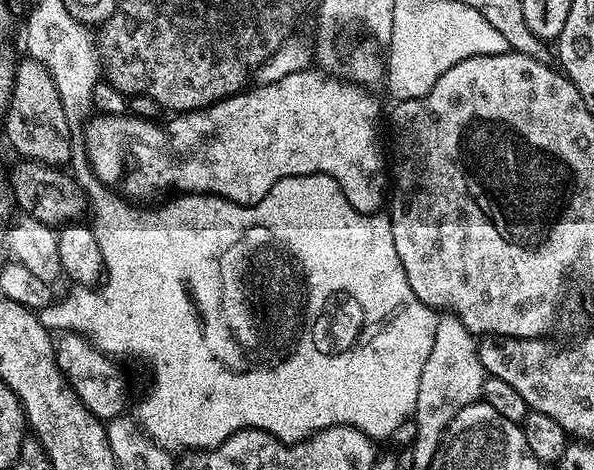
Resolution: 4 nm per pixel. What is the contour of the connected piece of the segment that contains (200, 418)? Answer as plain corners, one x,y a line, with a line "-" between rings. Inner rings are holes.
73,146
70,174
84,190
90,211
95,214
92,223
98,249
102,249
106,278
99,289
73,286
73,291
65,299
57,298
38,314
44,327
64,327
62,329
69,332
83,333
101,352
125,351
128,355
141,355
148,359
152,365
152,392
140,407
138,422
159,447
211,449
229,439
236,431
245,429
265,431
283,443
300,443
327,427
356,427
369,439
379,441
390,438
404,422
408,423
413,418
422,369
434,347
438,315
416,296
414,289
410,289
406,269
402,269
398,249
394,249
392,221
387,214
363,215
350,205
350,201
346,201
335,180
323,174
286,177
273,185
262,201
250,207
232,203
229,199
219,199
217,195
180,195
160,205
165,207
157,206
155,209
141,209
98,181
92,166
88,164
88,153
83,146
-
300,311
304,311
308,319
300,319

